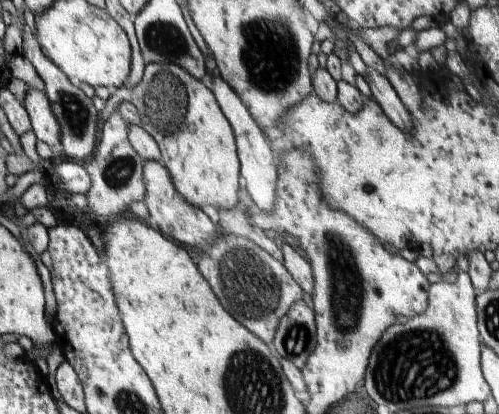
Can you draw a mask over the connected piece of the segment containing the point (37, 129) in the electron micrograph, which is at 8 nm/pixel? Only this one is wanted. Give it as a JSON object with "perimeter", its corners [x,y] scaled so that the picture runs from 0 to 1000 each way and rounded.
{"perimeter":[[[56,208],[50,232],[50,261],[62,307],[74,336],[100,353],[120,355],[118,300],[102,261],[88,217],[74,217]]]}

